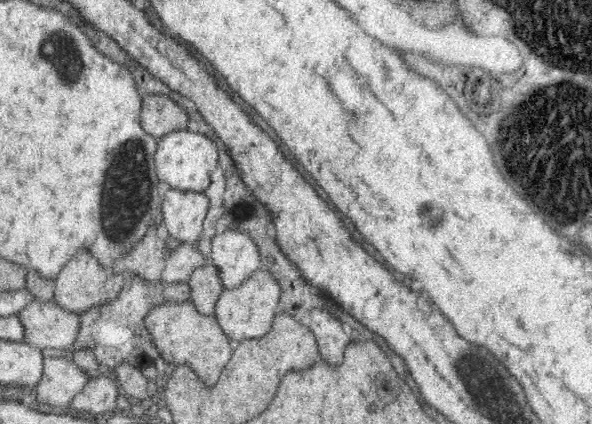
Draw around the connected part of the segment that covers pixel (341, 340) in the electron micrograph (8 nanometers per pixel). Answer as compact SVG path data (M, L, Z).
M313 307L306 325L317 340L322 360L331 366L341 365L347 346L350 345L349 332L342 322L329 310Z

